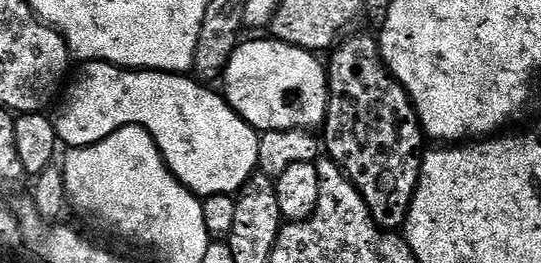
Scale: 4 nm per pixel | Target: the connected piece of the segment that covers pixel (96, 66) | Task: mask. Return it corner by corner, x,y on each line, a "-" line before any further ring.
87,61
80,68
81,70
77,74
74,72
71,80
64,86
59,104
56,106
57,114
52,114
51,117
57,140
62,146
82,149
107,139
107,135
123,127
138,125
153,136
165,166
175,175
175,179
202,199
209,196
240,194
241,188
258,172
261,142
258,130
252,129
229,106
229,102
218,90
216,93
215,90
208,89
205,86
208,84
189,75
154,73
151,69
122,69
121,66
106,61

